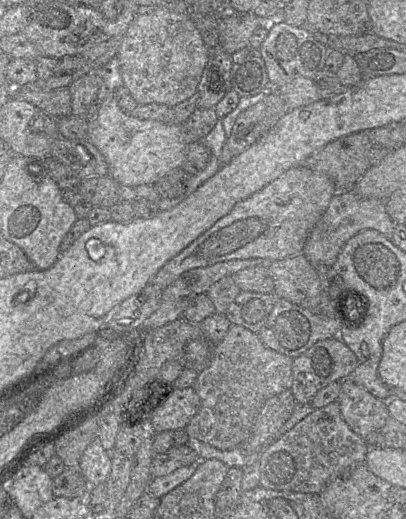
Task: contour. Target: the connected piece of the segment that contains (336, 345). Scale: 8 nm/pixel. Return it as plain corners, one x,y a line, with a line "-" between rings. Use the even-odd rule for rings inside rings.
340,338
318,341
293,359
291,392
298,405
309,404
319,390
328,384
348,378
358,366
355,354

